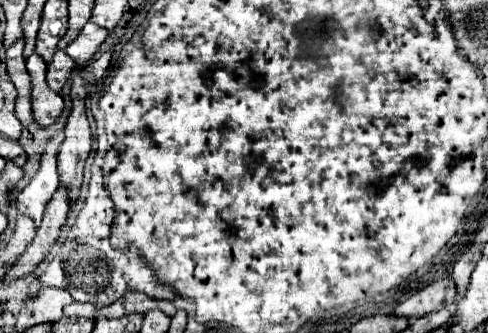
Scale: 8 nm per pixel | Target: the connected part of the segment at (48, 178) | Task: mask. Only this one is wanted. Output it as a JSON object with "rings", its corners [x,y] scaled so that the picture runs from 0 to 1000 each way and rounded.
{"rings":[[[123,393],[115,411],[107,411],[98,423],[94,453],[82,483],[78,526],[37,586],[37,610],[33,610],[37,634],[53,634],[53,646],[61,646],[61,658],[70,658],[74,682],[86,664],[94,610],[107,598],[111,574],[119,568],[115,489],[119,489],[119,453],[123,453],[127,423],[131,423],[131,393]]]}

